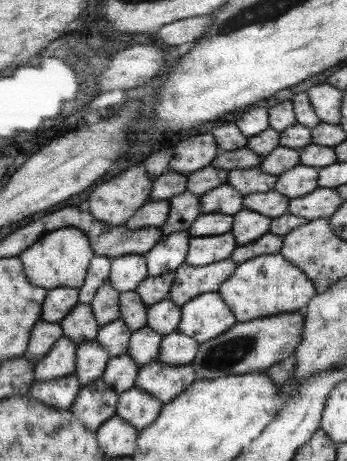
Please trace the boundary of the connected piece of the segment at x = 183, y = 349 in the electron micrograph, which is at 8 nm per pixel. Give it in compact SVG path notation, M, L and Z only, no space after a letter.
M178 330L161 337L157 361L168 365L189 365L196 355L198 343Z

